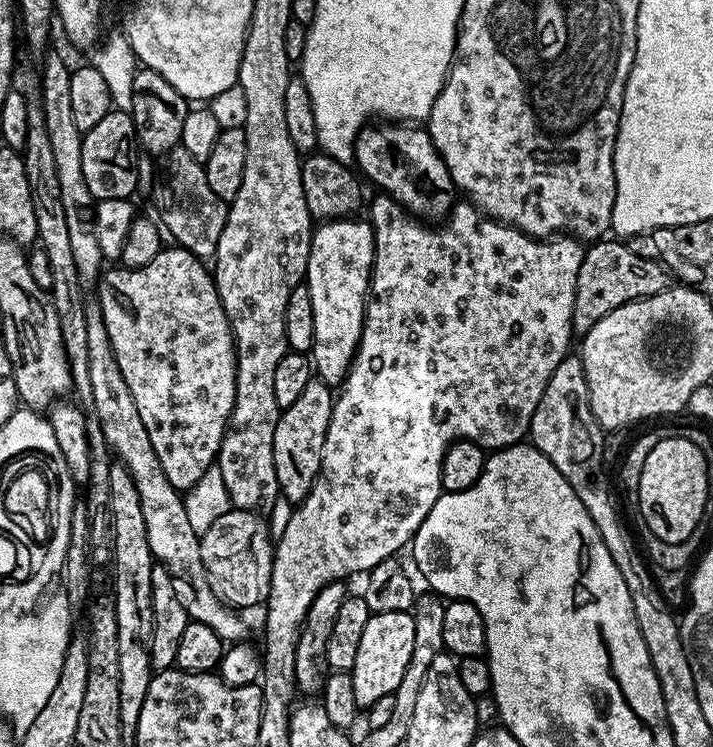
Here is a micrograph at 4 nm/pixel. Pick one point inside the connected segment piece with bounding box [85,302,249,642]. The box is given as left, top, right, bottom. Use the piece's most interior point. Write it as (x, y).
(173, 542)

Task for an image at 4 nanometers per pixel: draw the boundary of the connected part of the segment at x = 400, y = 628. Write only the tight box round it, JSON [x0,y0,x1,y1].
[351,613,414,709]

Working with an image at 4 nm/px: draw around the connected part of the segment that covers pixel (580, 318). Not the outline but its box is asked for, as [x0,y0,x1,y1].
[572,238,674,334]

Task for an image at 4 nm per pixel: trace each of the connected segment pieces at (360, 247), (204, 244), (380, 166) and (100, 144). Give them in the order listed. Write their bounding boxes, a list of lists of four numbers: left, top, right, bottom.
[[306,219,376,386],[156,147,228,258],[355,122,458,222],[82,112,142,201]]

